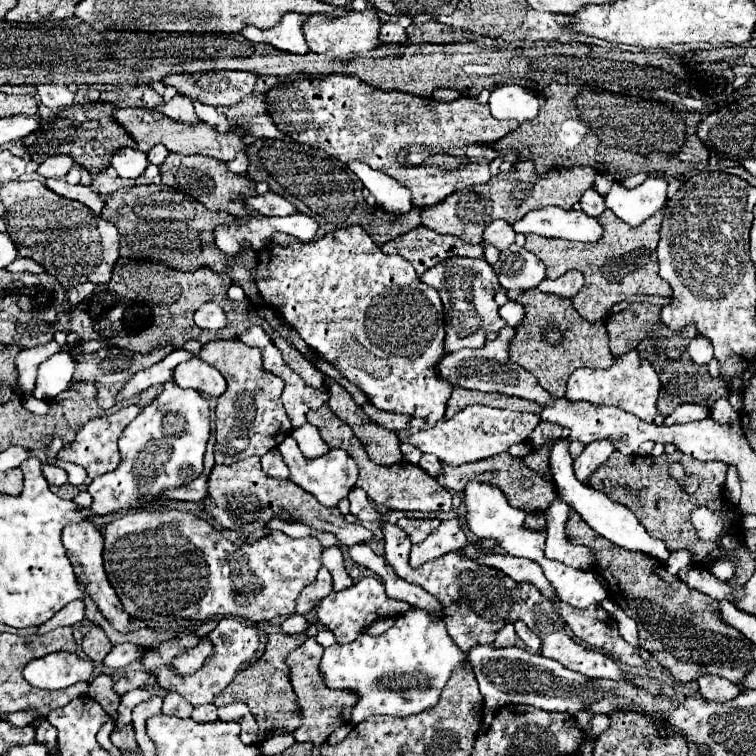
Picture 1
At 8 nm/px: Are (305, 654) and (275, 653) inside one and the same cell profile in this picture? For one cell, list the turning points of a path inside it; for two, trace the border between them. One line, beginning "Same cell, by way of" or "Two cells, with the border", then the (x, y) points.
Two cells, with the border (292, 733), (300, 725), (302, 718), (297, 708), (292, 683), (290, 683), (290, 670), (286, 663), (286, 657), (308, 638)

